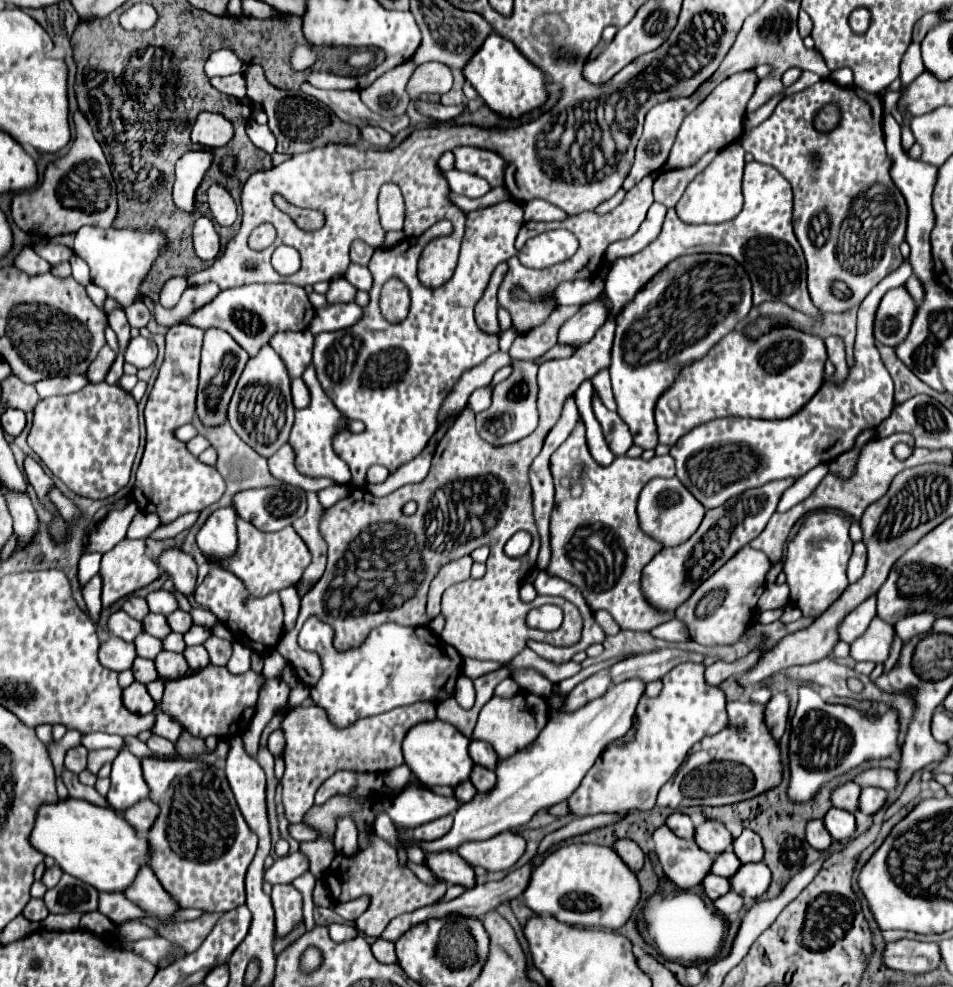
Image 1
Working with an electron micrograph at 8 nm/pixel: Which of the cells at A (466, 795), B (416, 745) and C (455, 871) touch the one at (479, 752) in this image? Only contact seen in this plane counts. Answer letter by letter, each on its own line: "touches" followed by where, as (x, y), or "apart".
A: apart
B: touches (470, 754)
C: apart

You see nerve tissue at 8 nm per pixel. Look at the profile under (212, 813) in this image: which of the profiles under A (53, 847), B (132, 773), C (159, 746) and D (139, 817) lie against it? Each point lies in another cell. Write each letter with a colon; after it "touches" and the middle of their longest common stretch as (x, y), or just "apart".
A: touches (150, 850)
B: touches (144, 778)
C: touches (165, 757)
D: touches (157, 817)

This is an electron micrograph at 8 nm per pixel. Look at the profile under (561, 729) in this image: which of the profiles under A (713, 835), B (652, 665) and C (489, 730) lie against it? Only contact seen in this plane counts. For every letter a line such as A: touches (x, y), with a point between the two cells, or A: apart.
A: apart
B: touches (630, 679)
C: touches (527, 745)

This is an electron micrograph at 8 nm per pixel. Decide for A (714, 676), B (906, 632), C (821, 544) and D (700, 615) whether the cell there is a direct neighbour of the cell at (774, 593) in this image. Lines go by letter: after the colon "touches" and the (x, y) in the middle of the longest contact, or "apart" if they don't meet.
A: apart
B: apart
C: touches (789, 591)
D: touches (759, 597)

